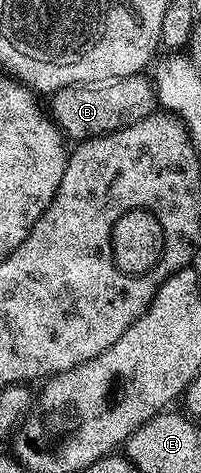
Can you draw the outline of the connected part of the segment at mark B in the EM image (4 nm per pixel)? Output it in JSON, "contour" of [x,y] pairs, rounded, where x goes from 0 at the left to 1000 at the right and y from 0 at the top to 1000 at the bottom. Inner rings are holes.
{"contour":[[[701,154],[458,180],[338,180],[259,199],[249,214],[264,216],[234,222],[234,230],[264,258],[363,302],[448,298],[458,290],[507,290],[612,268],[652,268],[731,252],[786,228],[781,199],[751,186],[746,165]]]}

